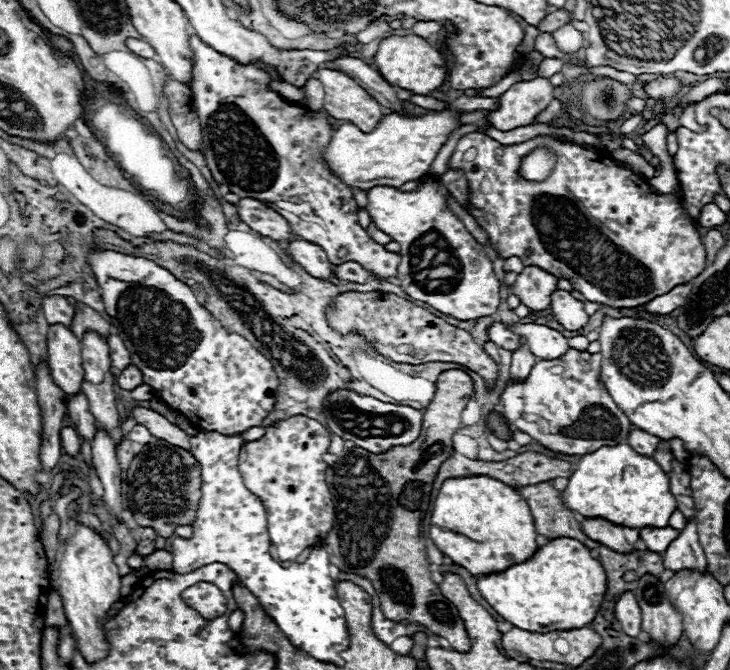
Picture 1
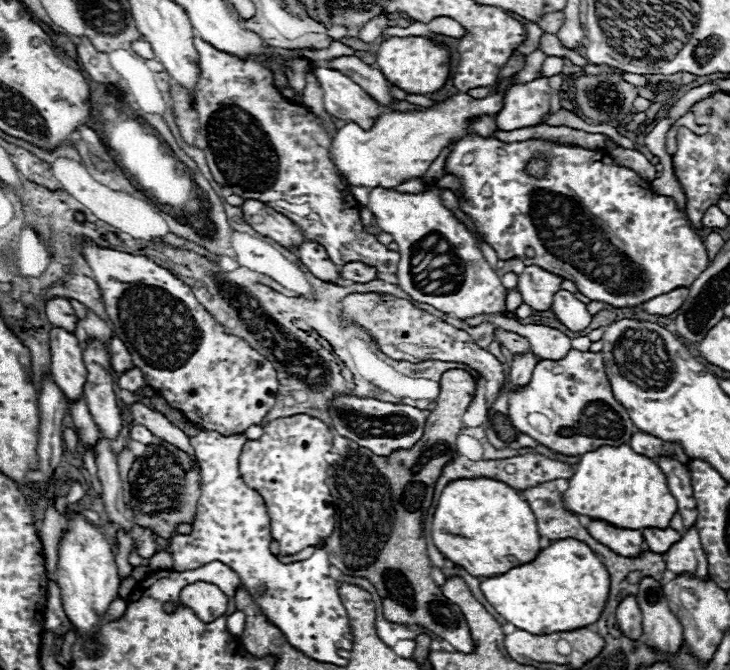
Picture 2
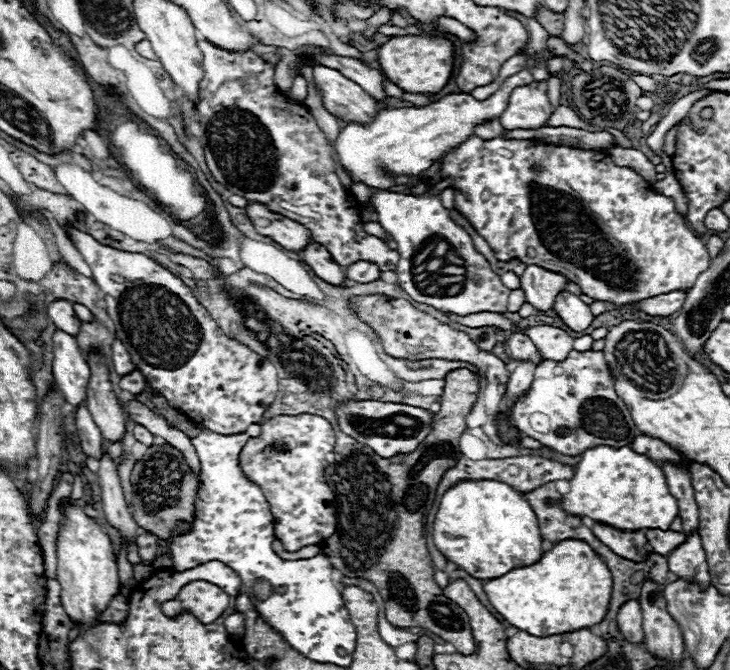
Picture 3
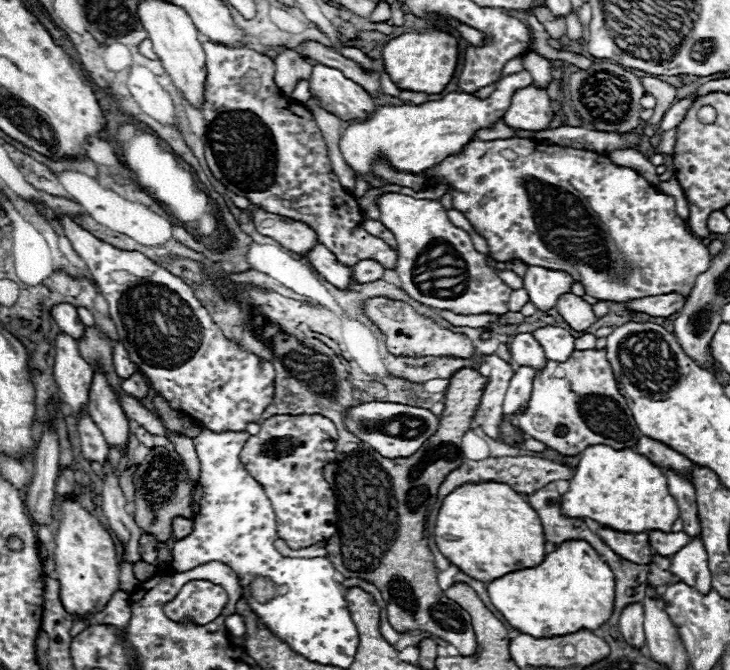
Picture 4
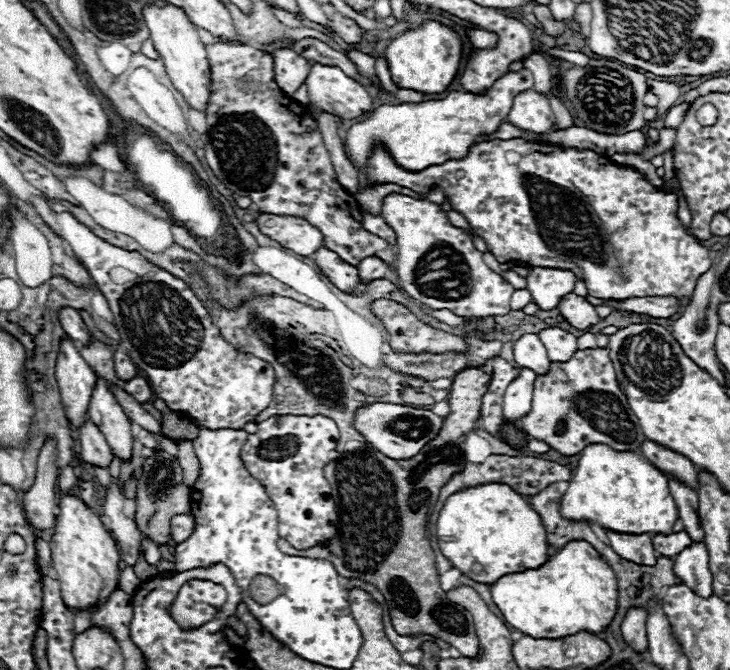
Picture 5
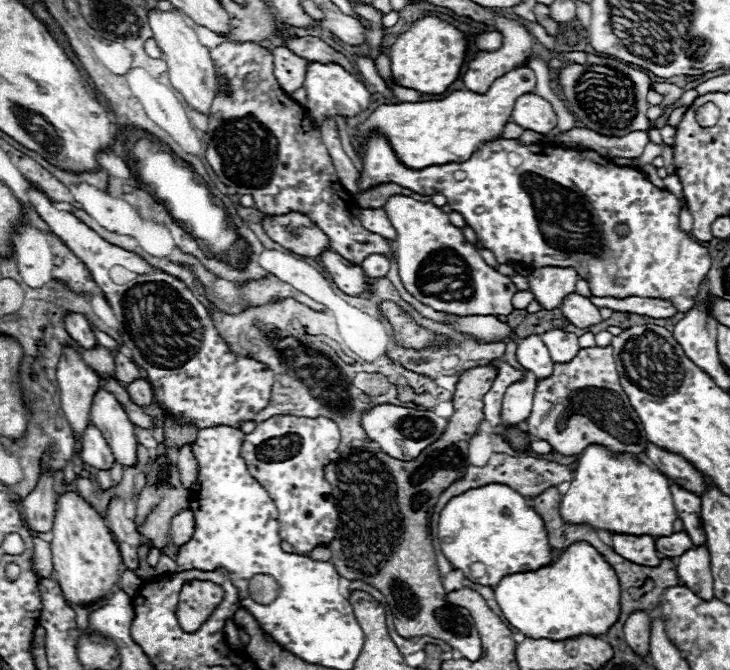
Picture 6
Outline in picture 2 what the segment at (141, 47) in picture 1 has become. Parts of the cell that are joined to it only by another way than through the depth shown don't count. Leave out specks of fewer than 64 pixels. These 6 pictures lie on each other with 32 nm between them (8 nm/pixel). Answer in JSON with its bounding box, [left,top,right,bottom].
[130,40,154,58]

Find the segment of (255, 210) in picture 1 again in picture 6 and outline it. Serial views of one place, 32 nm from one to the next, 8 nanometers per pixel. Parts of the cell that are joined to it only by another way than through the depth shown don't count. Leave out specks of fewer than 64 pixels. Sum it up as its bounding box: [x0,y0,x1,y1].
[260,214,328,258]

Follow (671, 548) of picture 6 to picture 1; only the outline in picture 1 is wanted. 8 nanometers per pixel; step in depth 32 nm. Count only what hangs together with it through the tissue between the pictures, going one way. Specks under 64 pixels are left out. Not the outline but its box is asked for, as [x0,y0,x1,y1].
[638,526,678,554]

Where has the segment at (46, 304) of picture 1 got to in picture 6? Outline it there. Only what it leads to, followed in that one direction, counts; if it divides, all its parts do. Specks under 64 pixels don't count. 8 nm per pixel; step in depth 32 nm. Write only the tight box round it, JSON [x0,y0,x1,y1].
[64,312,96,348]

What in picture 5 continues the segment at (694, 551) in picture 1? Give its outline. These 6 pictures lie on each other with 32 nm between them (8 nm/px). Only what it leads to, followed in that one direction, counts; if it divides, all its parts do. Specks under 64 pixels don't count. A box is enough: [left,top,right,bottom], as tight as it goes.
[674,542,712,598]

